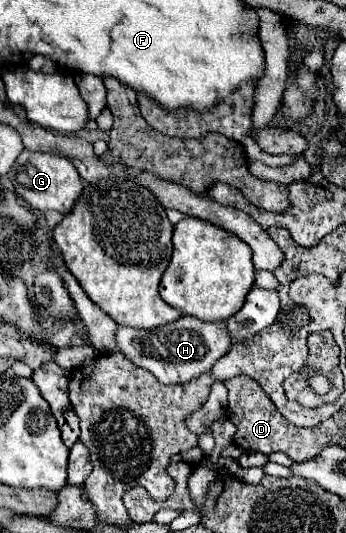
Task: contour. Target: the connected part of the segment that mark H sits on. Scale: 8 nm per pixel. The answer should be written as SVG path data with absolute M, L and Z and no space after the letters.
M181 316L177 322L153 330L119 326L117 346L133 364L149 370L161 384L185 384L199 378L203 372L209 372L211 364L229 352L231 340L219 322L211 324L193 320L193 316Z

